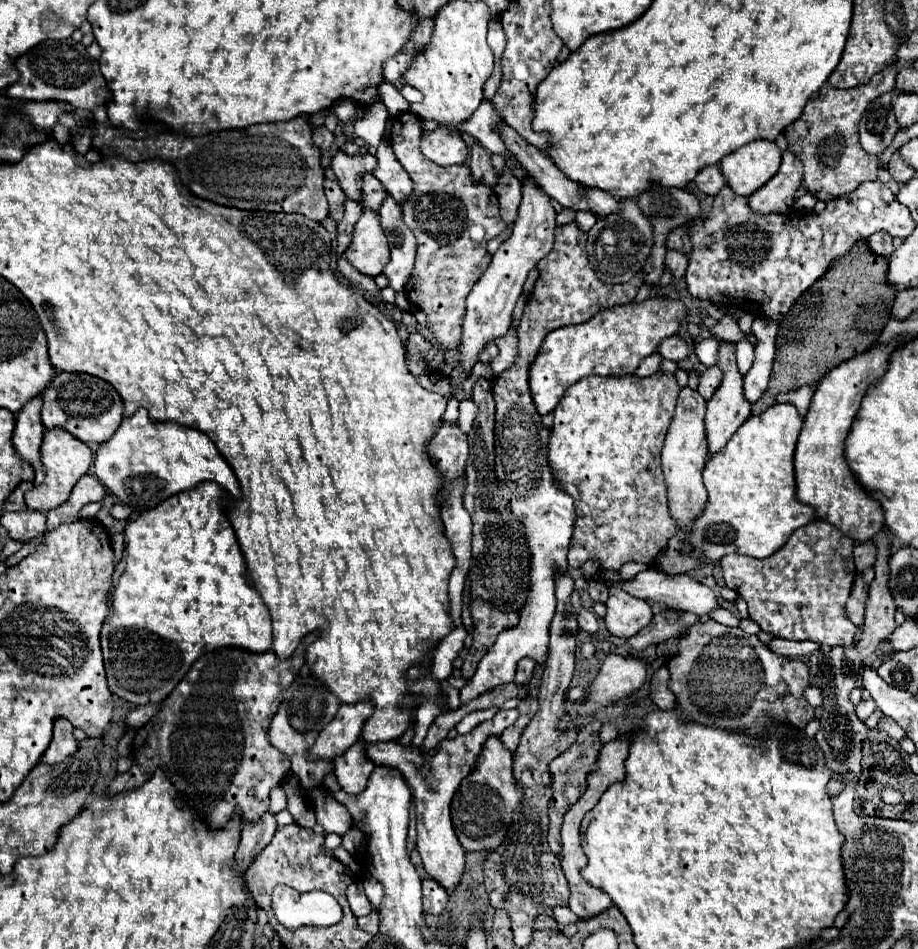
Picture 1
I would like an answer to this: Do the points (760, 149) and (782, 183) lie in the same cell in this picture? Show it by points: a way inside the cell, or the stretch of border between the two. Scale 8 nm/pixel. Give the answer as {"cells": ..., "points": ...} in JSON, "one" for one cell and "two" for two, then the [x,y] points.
{"cells":"two","points":[[747,197],[751,196],[753,192],[760,190],[773,176],[777,175],[781,167],[782,152]]}

